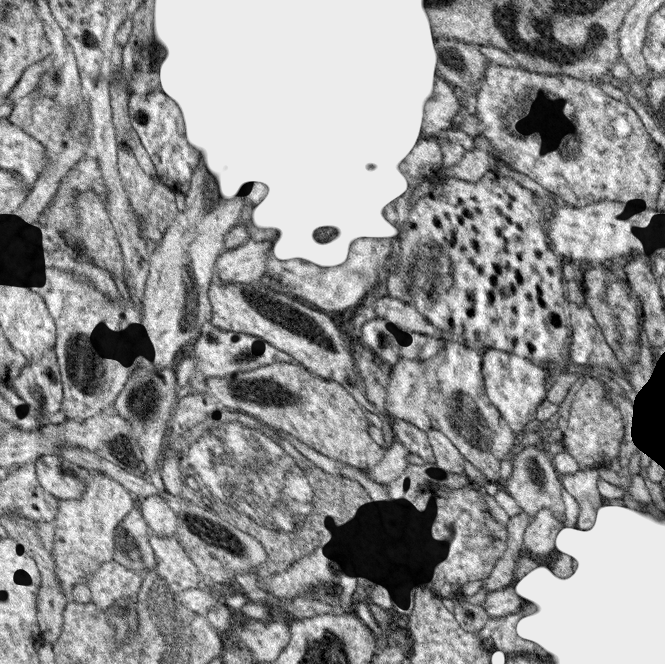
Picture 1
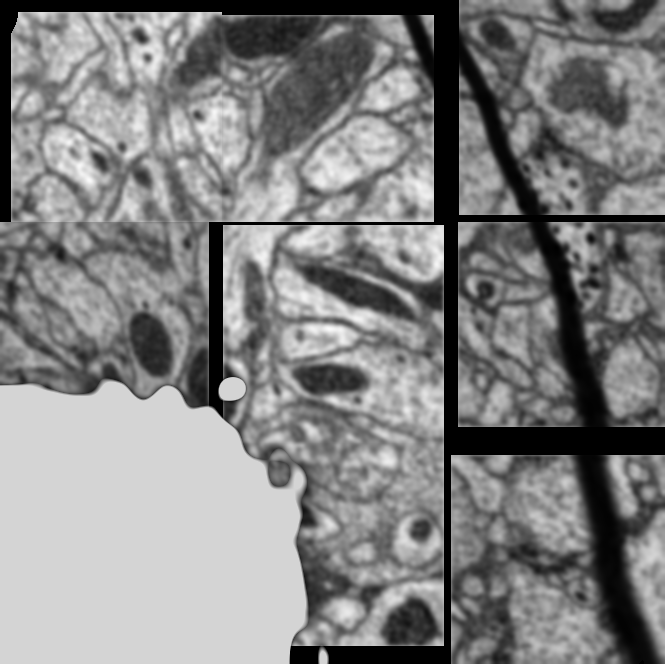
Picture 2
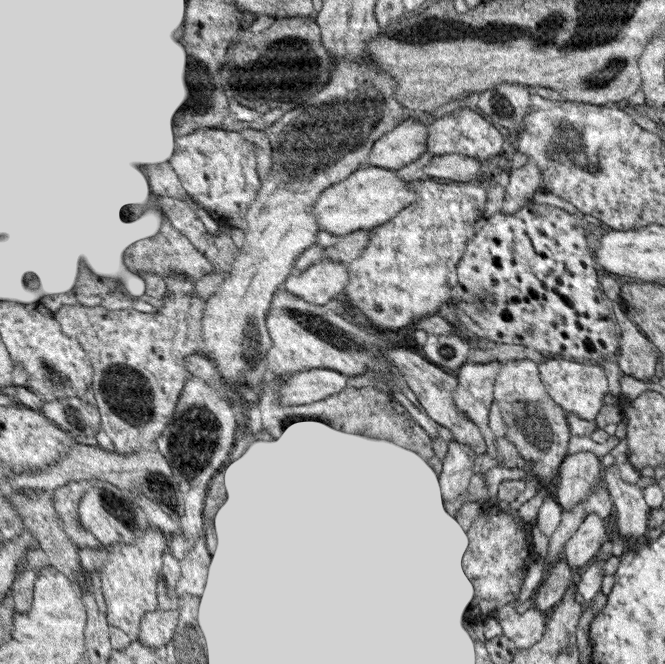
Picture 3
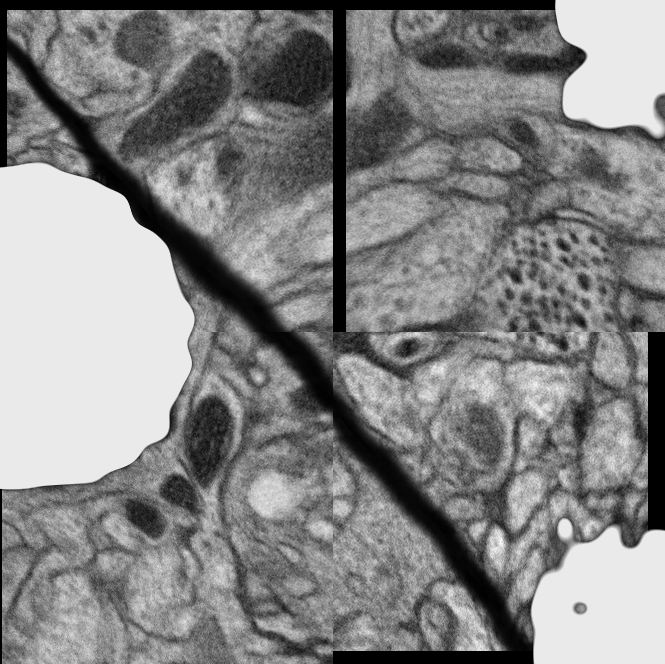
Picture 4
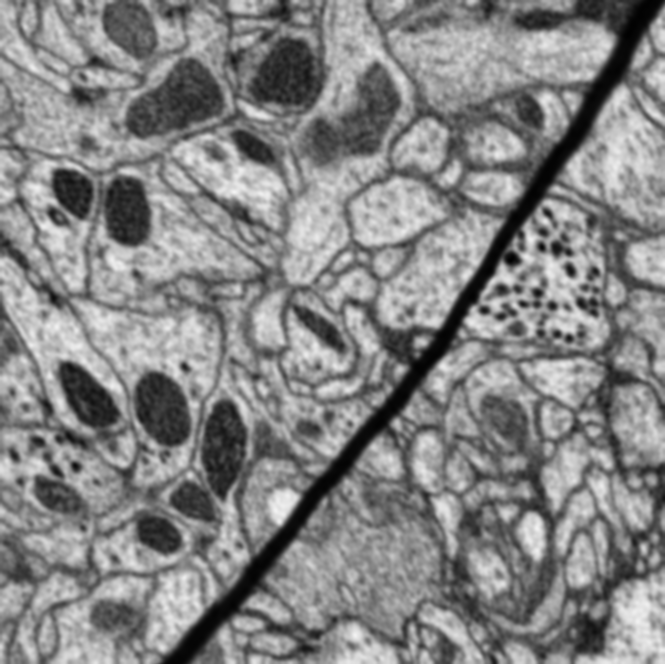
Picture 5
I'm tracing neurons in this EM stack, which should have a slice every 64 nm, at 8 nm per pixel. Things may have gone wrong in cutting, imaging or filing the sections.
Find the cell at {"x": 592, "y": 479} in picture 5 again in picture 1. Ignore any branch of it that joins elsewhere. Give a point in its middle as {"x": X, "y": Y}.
{"x": 585, "y": 485}

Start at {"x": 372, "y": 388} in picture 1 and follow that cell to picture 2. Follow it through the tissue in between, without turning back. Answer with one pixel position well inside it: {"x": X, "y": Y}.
{"x": 474, "y": 323}

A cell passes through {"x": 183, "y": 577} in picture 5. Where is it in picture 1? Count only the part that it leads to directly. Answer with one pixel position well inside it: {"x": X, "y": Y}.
{"x": 85, "y": 534}

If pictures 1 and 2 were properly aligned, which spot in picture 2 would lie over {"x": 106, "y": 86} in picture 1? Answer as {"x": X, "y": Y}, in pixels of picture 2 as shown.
{"x": 157, "y": 82}

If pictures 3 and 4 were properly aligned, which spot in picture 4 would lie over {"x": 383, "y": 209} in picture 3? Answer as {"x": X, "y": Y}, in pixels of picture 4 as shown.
{"x": 399, "y": 222}

